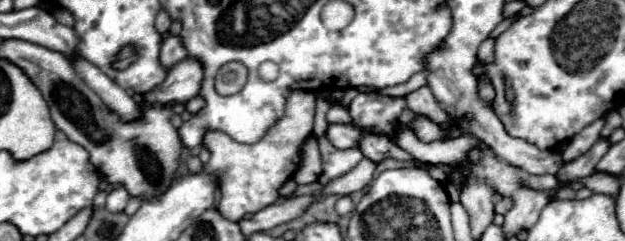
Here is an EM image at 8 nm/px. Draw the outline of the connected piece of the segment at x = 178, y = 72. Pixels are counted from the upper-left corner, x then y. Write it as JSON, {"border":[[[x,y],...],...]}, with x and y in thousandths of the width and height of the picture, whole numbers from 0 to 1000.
{"border":[[[299,237],[283,270],[277,270],[267,328],[254,361],[238,378],[232,411],[238,427],[258,427],[258,436],[270,419],[299,427],[322,378],[322,336],[325,336],[322,253]]]}

